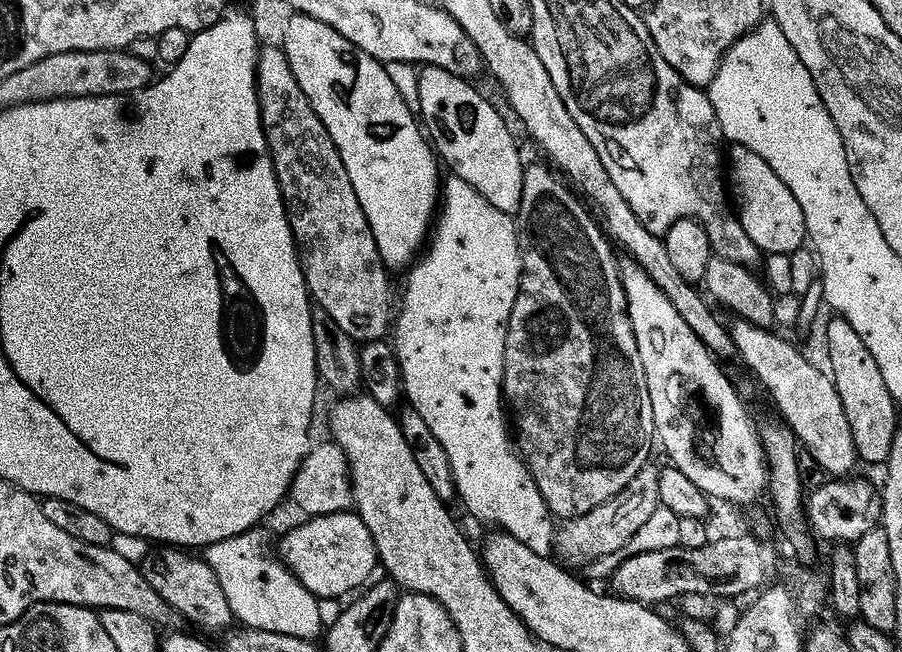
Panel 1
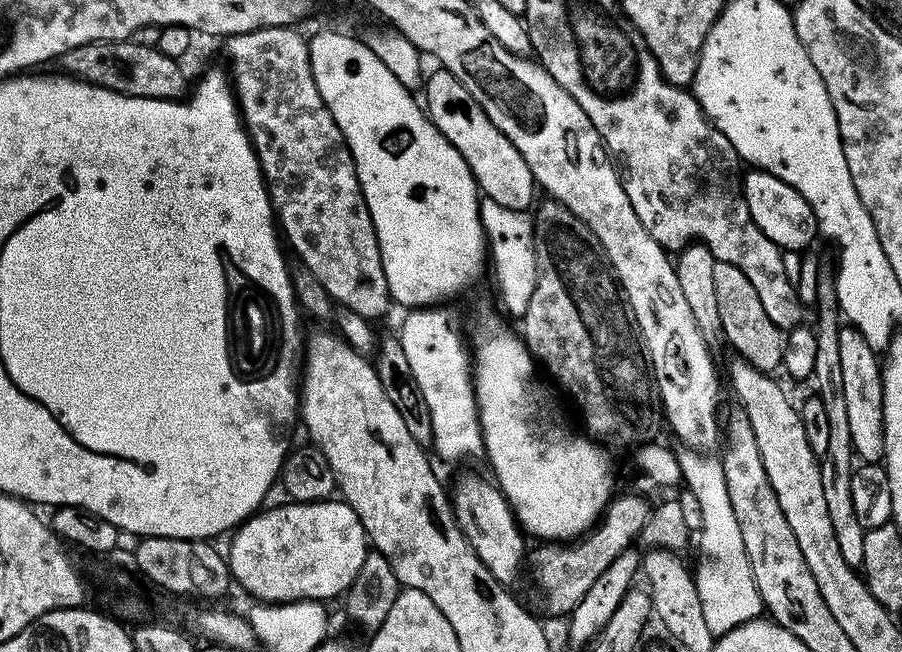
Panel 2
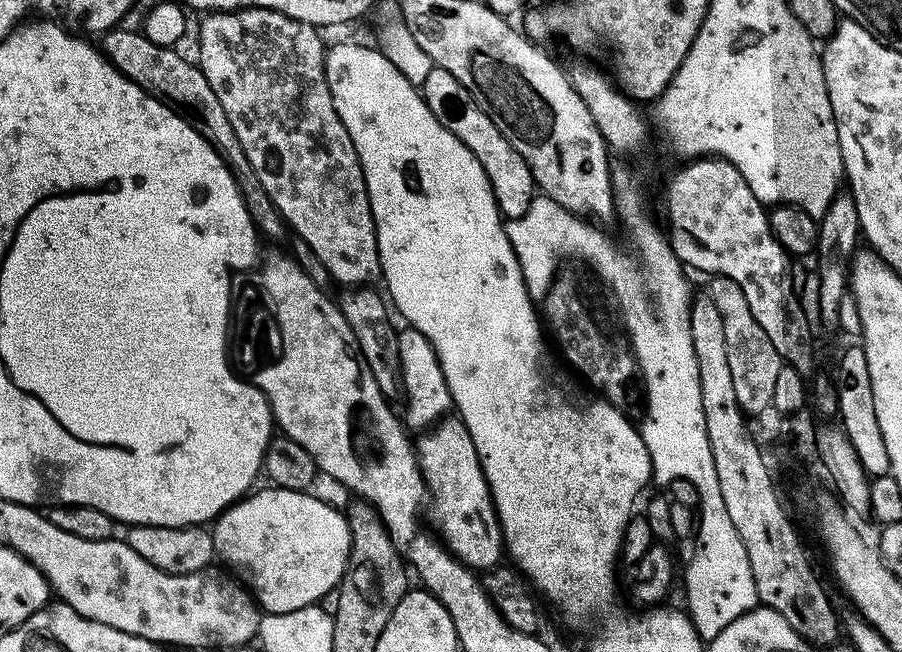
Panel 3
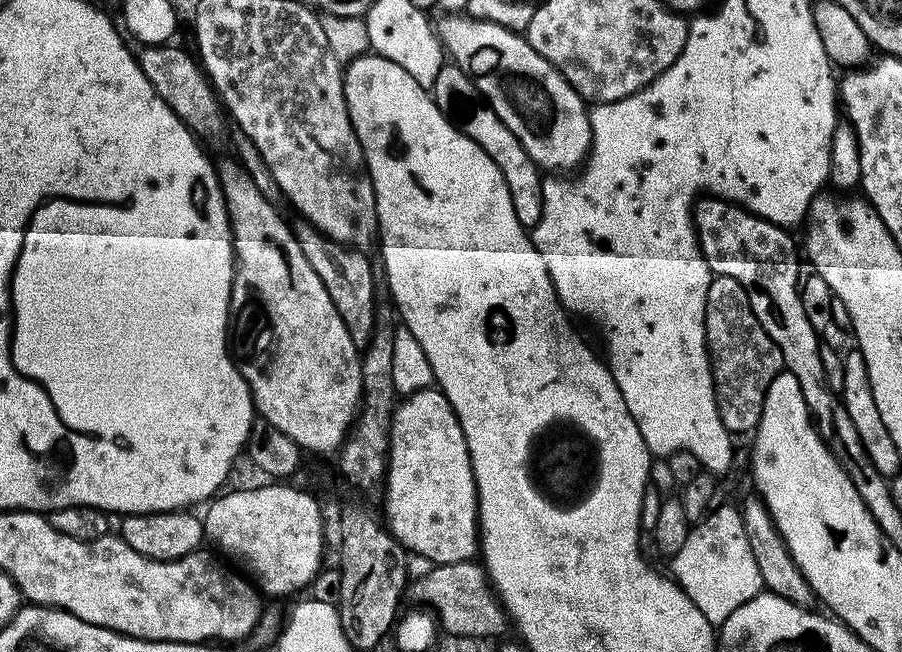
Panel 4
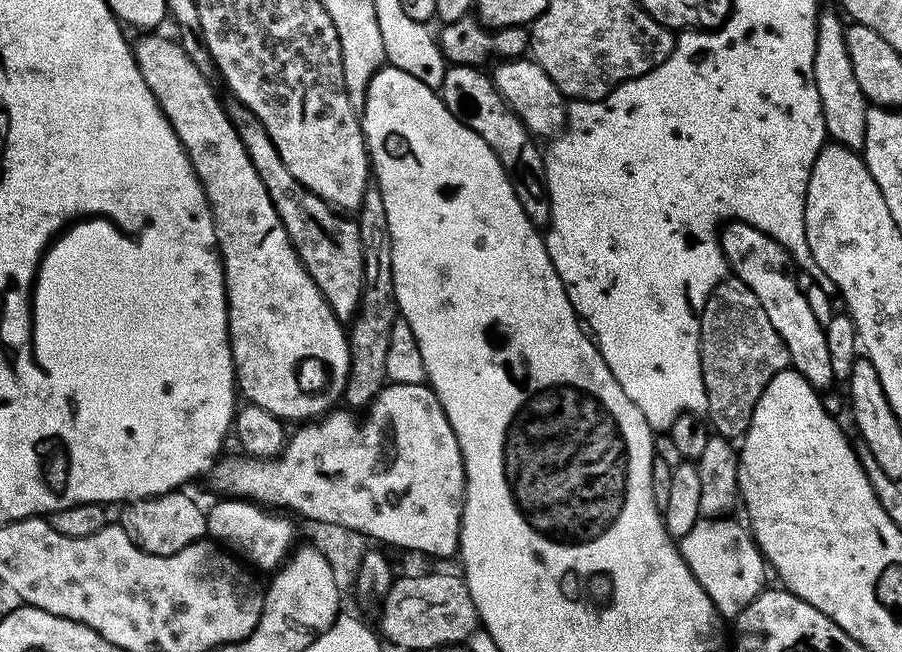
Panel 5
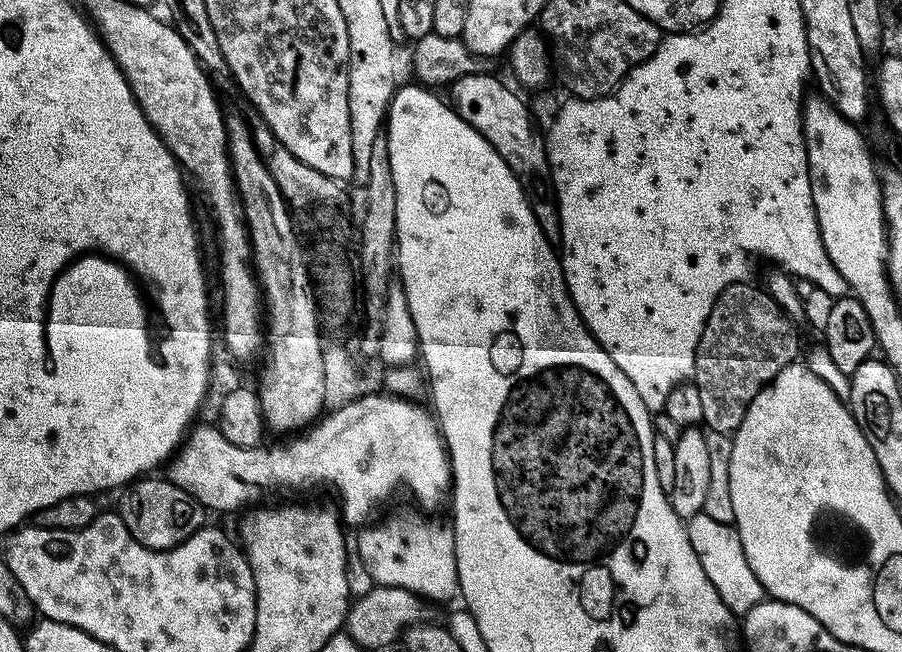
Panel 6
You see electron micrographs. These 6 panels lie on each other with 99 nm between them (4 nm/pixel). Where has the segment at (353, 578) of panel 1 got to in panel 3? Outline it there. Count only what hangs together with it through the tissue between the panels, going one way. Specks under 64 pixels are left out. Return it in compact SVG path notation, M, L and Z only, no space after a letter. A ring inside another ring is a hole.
M267 487L261 492L253 491L224 509L211 525L210 535L215 555L229 564L227 567L247 585L265 613L277 616L319 605L327 592L332 594L337 591L351 558L351 530L340 508L331 508L326 501L311 496L311 491Z

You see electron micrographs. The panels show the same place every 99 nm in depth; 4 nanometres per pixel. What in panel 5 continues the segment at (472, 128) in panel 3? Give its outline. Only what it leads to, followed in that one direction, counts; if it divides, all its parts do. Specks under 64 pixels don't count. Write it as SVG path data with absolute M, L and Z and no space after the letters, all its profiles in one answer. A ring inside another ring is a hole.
M466 64L451 65L444 75L438 95L450 110L450 114L458 118L458 122L474 130L474 134L478 134L478 138L482 138L482 142L486 142L486 146L494 150L498 162L502 162L516 185L516 197L522 210L528 215L528 221L537 226L547 225L552 218L552 203L548 197L541 145L536 145L539 144L537 137L528 131L518 114L510 110L502 94L498 94L489 73L480 71L484 70Z

